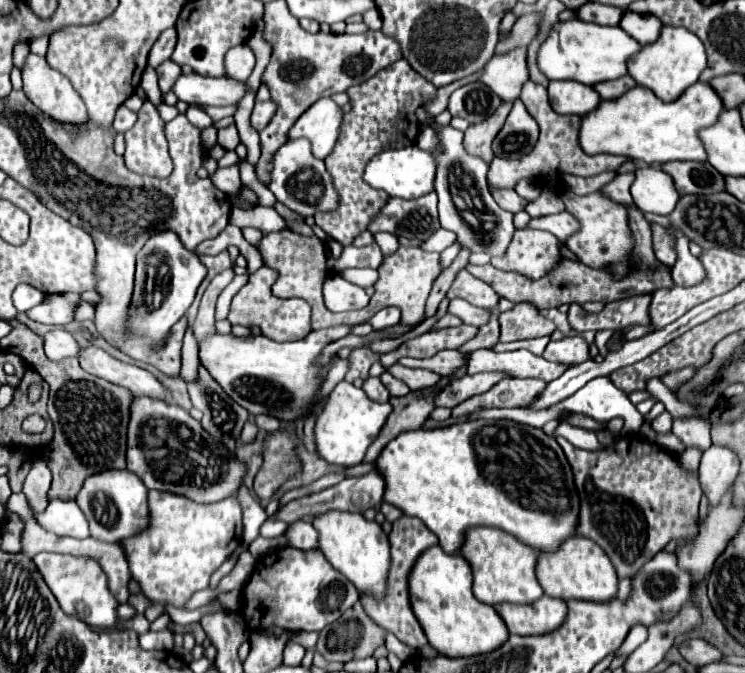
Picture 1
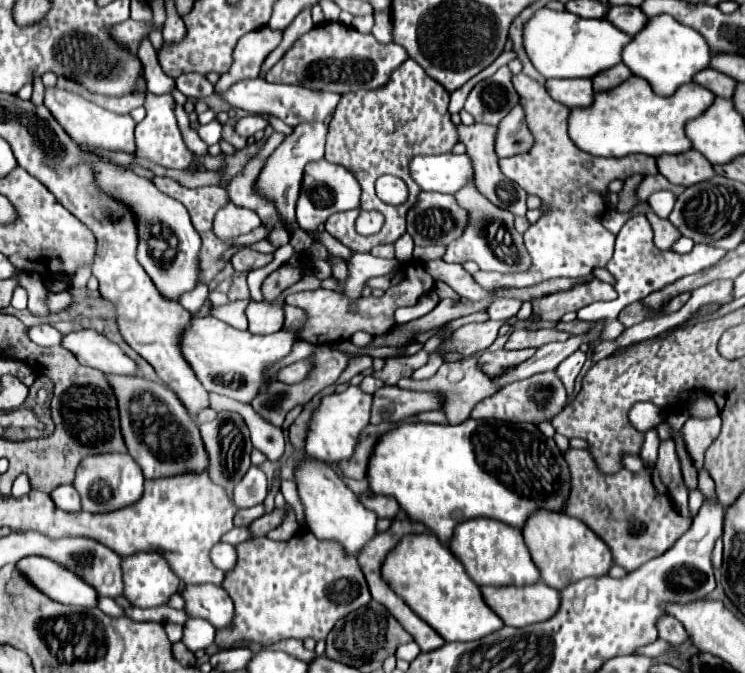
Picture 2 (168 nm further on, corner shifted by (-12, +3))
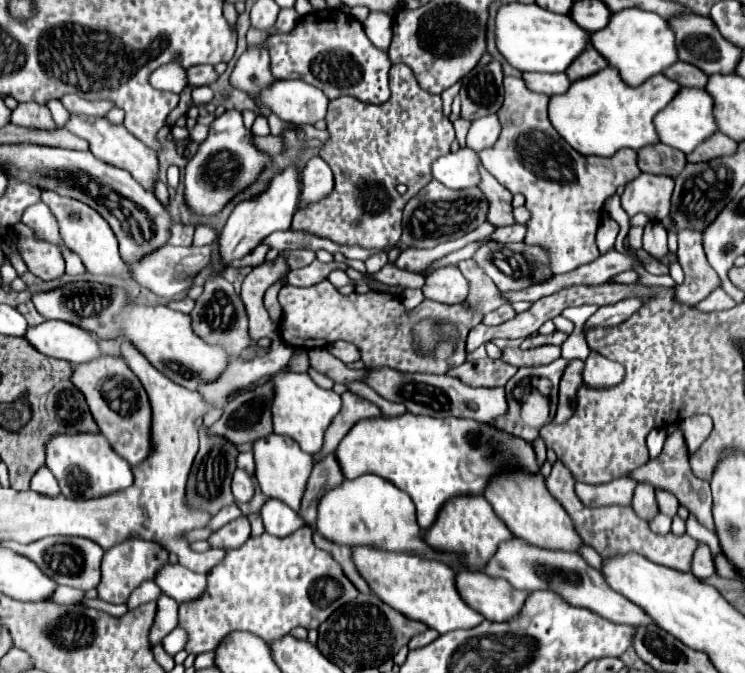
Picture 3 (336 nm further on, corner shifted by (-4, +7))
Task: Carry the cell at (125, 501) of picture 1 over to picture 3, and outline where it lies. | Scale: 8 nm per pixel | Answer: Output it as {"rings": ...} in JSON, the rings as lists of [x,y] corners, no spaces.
{"rings":[[[62,433],[46,445],[46,467],[60,485],[60,493],[68,499],[94,499],[124,491],[132,485],[132,469],[100,433]]]}

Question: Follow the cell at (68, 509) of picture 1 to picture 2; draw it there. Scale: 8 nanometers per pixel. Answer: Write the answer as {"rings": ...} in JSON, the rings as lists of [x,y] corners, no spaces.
{"rings":[[[62,485],[62,487],[54,489],[50,493],[50,497],[56,503],[56,507],[62,509],[62,511],[66,511],[66,513],[80,513],[82,511],[80,495],[76,493],[76,489],[72,485]]]}

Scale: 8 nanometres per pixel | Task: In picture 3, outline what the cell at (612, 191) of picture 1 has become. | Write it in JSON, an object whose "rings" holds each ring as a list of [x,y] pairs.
{"rings":[[[642,173],[630,181],[622,193],[622,209],[628,217],[644,213],[650,221],[662,221],[670,211],[670,197],[674,189],[674,179],[668,175],[648,175]]]}

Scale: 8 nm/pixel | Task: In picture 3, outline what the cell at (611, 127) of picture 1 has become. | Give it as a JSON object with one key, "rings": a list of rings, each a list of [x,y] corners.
{"rings":[[[608,67],[604,73],[594,73],[592,77],[584,77],[584,81],[574,81],[568,93],[550,97],[548,117],[554,129],[578,153],[610,157],[622,147],[640,149],[658,143],[652,119],[672,101],[678,89],[680,85],[664,75],[650,77],[640,87],[628,87],[618,71]]]}

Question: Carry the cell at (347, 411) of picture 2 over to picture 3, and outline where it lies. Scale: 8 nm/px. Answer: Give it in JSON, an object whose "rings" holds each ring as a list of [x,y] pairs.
{"rings":[[[276,373],[270,377],[272,387],[276,397],[272,399],[272,425],[274,425],[274,433],[278,435],[288,435],[294,441],[298,441],[300,449],[304,449],[306,453],[314,455],[322,449],[324,443],[324,433],[330,425],[330,421],[338,415],[340,407],[342,407],[342,399],[338,393],[334,391],[326,391],[322,387],[318,387],[308,373]]]}

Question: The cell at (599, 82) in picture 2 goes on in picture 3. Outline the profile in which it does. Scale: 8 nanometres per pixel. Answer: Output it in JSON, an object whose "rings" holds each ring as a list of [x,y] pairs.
{"rings":[[[588,45],[588,49],[584,49],[584,53],[580,53],[580,57],[576,57],[576,61],[572,61],[572,65],[566,69],[566,75],[570,81],[578,81],[602,71],[604,67],[608,67],[606,59],[592,45]]]}

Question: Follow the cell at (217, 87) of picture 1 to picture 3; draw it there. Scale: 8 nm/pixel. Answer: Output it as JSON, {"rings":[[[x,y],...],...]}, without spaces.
{"rings":[[[298,79],[276,81],[270,89],[260,93],[260,99],[280,119],[298,125],[314,125],[316,121],[324,119],[330,103],[330,99],[320,89]]]}

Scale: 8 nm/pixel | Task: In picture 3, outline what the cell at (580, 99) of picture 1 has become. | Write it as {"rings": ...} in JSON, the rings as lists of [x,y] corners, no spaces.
{"rings":[[[522,73],[522,79],[530,91],[544,93],[548,97],[566,93],[570,87],[570,81],[564,73]]]}

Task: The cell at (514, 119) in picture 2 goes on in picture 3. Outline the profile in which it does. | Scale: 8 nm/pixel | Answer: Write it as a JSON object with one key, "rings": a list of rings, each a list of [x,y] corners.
{"rings":[[[488,115],[488,117],[480,117],[476,121],[472,121],[468,137],[466,137],[466,145],[474,151],[482,151],[486,147],[492,147],[496,143],[500,135],[500,123],[496,115]]]}

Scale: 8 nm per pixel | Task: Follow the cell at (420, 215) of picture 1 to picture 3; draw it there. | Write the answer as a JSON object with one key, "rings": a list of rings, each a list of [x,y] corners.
{"rings":[[[432,179],[416,197],[412,197],[406,207],[404,207],[404,219],[402,219],[402,239],[400,247],[420,247],[420,249],[430,249],[436,247],[438,243],[458,239],[478,225],[486,221],[488,213],[488,201],[484,193],[478,187],[470,189],[448,189],[440,181]]]}

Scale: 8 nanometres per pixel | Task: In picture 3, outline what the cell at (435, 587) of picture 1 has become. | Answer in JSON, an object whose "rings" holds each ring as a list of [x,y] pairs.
{"rings":[[[352,547],[352,563],[356,563],[358,573],[368,581],[368,587],[372,589],[372,593],[376,593],[386,605],[392,605],[396,611],[404,613],[410,619],[422,621],[430,629],[436,629],[440,635],[444,635],[448,631],[456,631],[456,629],[472,629],[484,621],[484,617],[480,613],[476,613],[468,605],[464,605],[464,601],[458,595],[456,585],[454,585],[454,569],[440,561],[420,559],[410,553],[394,553],[394,551],[388,553],[388,551],[378,551],[372,547]]]}

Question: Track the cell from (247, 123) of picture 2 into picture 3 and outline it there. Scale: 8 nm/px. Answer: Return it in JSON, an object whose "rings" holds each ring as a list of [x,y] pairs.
{"rings":[[[232,109],[232,111],[226,111],[224,115],[216,117],[216,119],[210,123],[208,137],[198,145],[196,155],[190,157],[188,163],[186,163],[186,169],[184,169],[184,201],[186,201],[188,209],[190,209],[194,215],[200,215],[200,217],[214,217],[214,215],[218,215],[238,193],[242,193],[244,189],[248,189],[248,187],[266,171],[268,165],[270,165],[270,155],[254,147],[254,135],[250,133],[250,129],[244,127],[240,111],[234,111],[234,109]]]}

